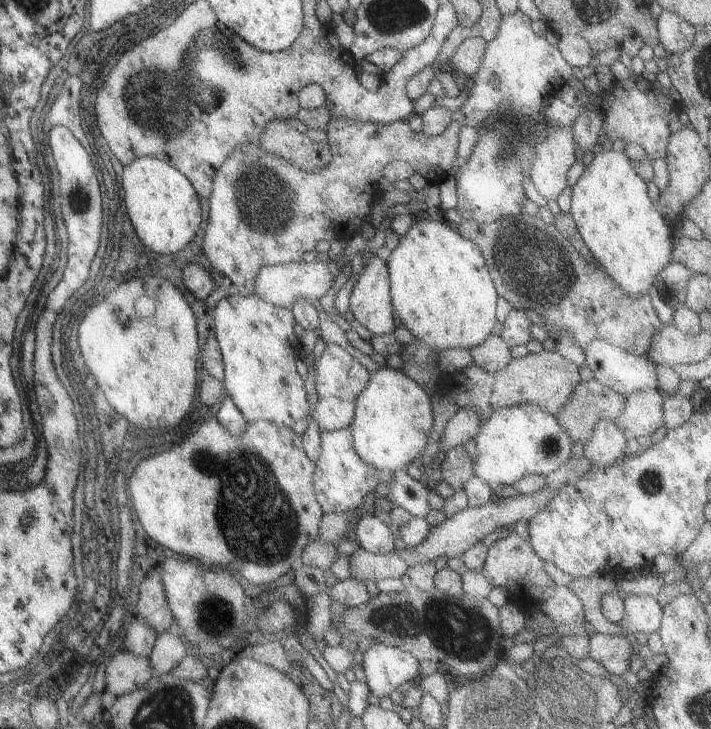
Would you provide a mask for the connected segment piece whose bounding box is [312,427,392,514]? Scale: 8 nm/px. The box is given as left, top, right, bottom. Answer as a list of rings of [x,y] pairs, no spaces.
[[[349,427],[334,431],[321,431],[319,434],[320,453],[314,462],[312,489],[315,500],[323,513],[337,513],[355,509],[368,494],[379,484],[387,484],[392,472],[377,470],[365,464],[351,448],[351,432]]]

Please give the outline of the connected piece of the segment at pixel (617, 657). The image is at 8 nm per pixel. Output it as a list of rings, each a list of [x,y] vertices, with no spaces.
[[[593,633],[588,637],[587,657],[605,671],[616,676],[628,670],[629,658],[633,654],[630,637]]]

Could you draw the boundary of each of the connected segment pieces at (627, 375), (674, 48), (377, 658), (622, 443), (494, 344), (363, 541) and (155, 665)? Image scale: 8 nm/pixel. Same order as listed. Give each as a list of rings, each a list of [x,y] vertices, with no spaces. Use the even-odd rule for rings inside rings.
[[[593,339],[586,346],[587,348],[582,350],[584,364],[593,373],[592,378],[603,387],[610,388],[611,391],[617,392],[622,397],[638,390],[658,390],[657,376],[655,376],[656,364],[645,355],[637,356],[625,352],[603,339]]]
[[[669,11],[656,16],[656,33],[665,55],[679,54],[693,44],[694,26]]]
[[[366,645],[360,666],[369,692],[388,697],[399,684],[417,676],[417,664],[414,656],[400,648]]]
[[[599,420],[593,425],[593,432],[590,432],[588,441],[584,443],[582,456],[585,456],[595,469],[605,470],[621,459],[627,442],[612,420]]]
[[[489,335],[481,344],[469,349],[472,364],[485,372],[497,372],[511,360],[508,347],[500,336]]]
[[[365,515],[356,522],[354,537],[360,548],[371,555],[385,554],[393,549],[393,539],[387,521]]]
[[[168,631],[156,634],[153,646],[147,656],[151,676],[161,676],[169,673],[184,656],[184,641],[177,636],[173,636]]]

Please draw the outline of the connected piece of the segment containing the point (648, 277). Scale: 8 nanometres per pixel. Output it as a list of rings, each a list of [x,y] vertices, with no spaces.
[[[602,150],[585,158],[583,173],[569,190],[569,212],[577,232],[625,296],[641,296],[671,261],[670,227],[647,196],[647,184],[635,173],[624,152]]]

